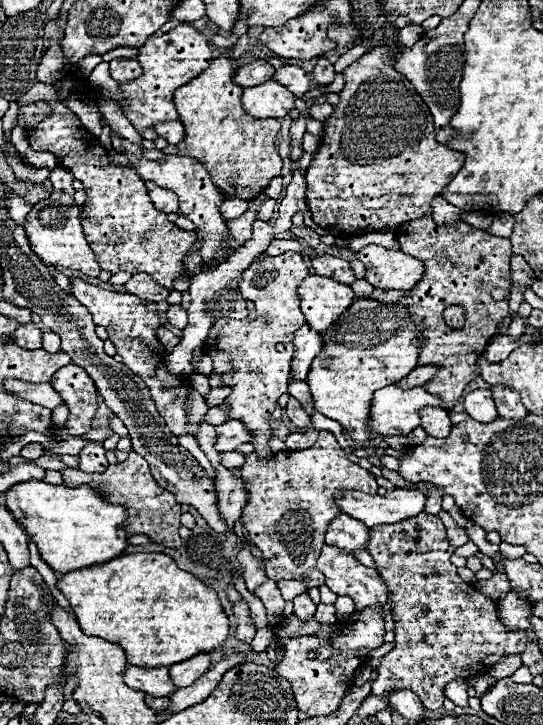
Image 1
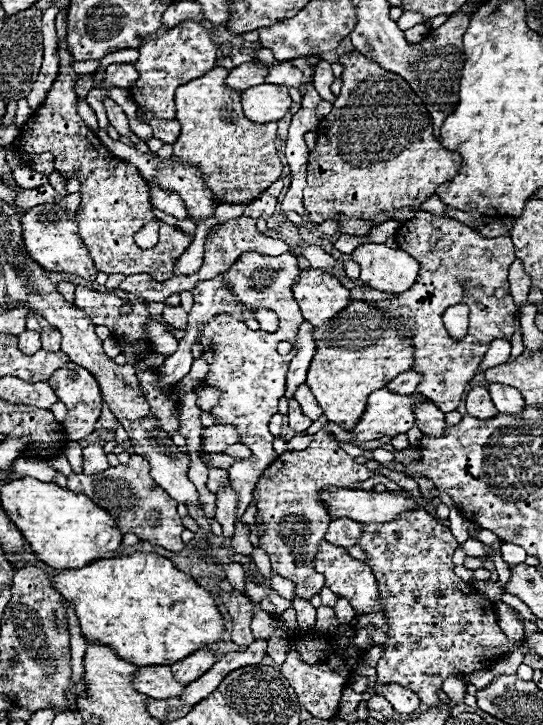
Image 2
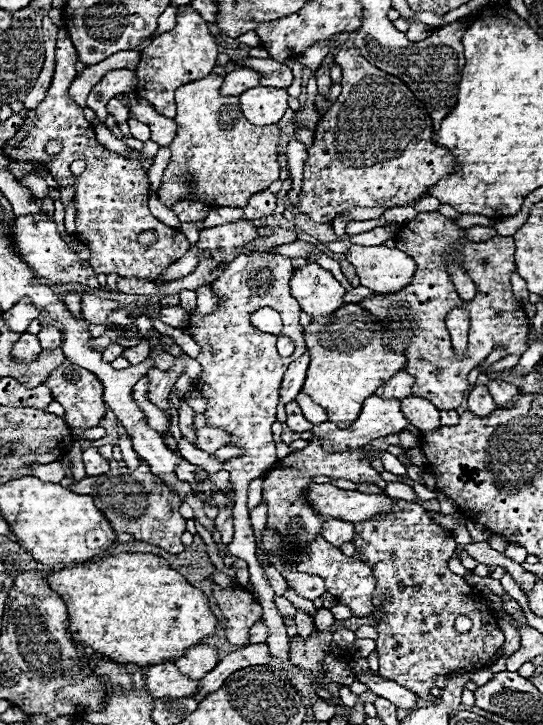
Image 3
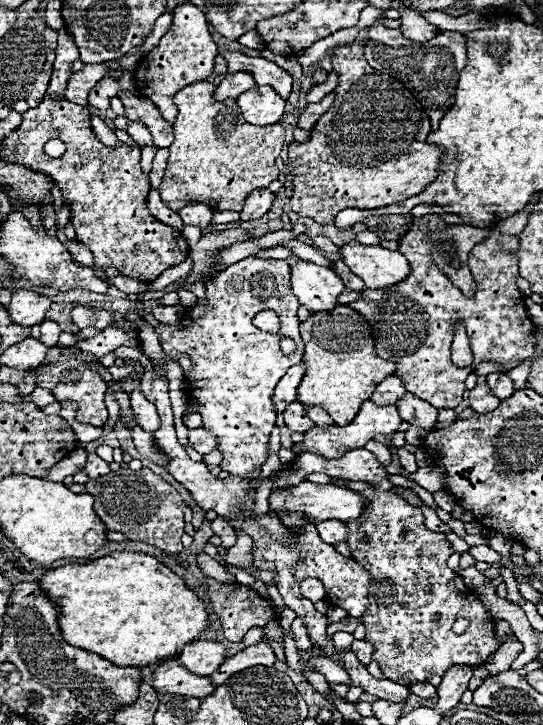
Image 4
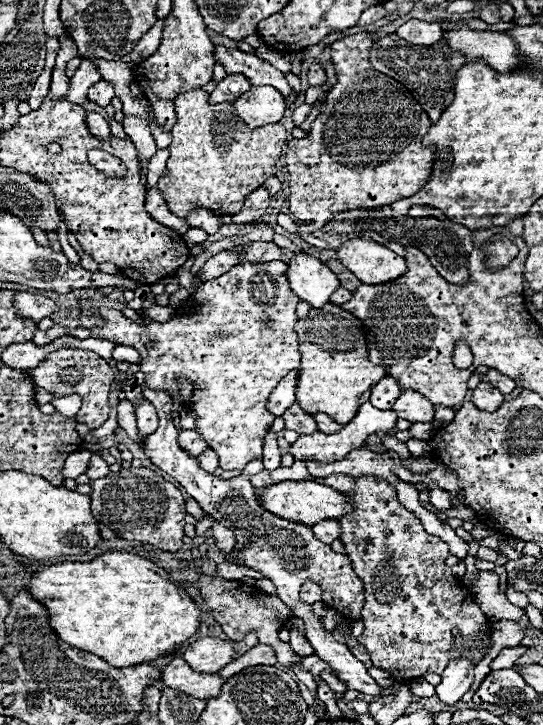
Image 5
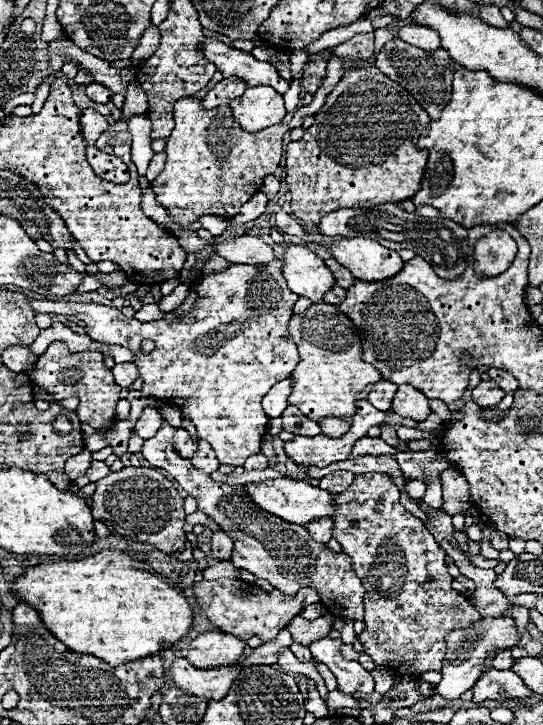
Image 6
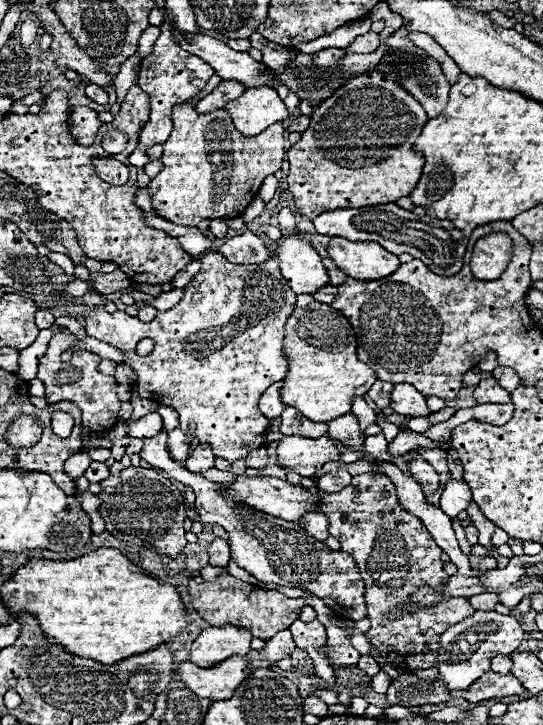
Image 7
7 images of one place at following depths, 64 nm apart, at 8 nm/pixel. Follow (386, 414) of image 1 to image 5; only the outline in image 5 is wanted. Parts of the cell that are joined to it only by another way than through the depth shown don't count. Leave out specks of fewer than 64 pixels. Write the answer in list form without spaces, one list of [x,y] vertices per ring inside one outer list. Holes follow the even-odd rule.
[[[364,402],[358,410],[358,414],[352,418],[350,424],[346,424],[342,430],[334,432],[334,434],[324,434],[324,432],[316,432],[316,434],[302,434],[292,446],[290,446],[290,454],[296,460],[304,460],[304,458],[316,458],[324,464],[340,460],[348,454],[348,450],[356,450],[356,446],[364,446],[366,438],[374,432],[390,432],[396,426],[396,412],[394,410],[378,410],[374,408],[370,402]]]

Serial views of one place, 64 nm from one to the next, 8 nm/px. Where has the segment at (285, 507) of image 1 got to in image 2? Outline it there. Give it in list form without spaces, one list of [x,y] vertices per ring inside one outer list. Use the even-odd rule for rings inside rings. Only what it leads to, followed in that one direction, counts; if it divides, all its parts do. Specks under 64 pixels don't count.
[[[320,430],[314,434],[310,446],[300,452],[280,454],[258,478],[254,498],[258,510],[258,528],[264,532],[258,538],[258,546],[270,556],[272,572],[286,576],[296,582],[296,596],[310,598],[318,594],[324,586],[324,576],[312,568],[316,550],[324,540],[332,516],[320,500],[320,492],[328,486],[336,488],[358,488],[362,481],[372,478],[374,472],[364,464],[356,464],[338,442],[326,432]]]

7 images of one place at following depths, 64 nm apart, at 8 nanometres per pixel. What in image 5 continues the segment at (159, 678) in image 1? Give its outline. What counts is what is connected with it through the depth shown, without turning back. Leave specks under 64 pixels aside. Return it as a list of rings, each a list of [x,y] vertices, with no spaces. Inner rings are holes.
[[[174,658],[170,664],[162,668],[160,684],[164,688],[180,690],[184,694],[192,694],[194,698],[216,698],[220,694],[220,686],[224,680],[216,678],[216,674],[200,674],[194,672],[182,658]]]

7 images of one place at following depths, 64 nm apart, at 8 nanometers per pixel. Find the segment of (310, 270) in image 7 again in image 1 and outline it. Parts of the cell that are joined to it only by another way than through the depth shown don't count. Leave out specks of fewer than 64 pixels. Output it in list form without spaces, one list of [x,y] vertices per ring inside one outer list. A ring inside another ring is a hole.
[[[308,274],[304,284],[298,288],[298,294],[308,326],[318,334],[326,334],[332,322],[336,322],[336,318],[340,318],[340,314],[344,314],[344,310],[354,302],[354,292],[348,284],[318,274]]]

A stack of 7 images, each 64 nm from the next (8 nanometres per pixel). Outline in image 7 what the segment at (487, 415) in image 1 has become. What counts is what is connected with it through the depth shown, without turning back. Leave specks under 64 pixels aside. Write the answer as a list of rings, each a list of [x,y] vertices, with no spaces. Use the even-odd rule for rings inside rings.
[[[486,378],[476,386],[474,398],[478,404],[502,404],[510,398],[510,394],[504,388],[500,388],[494,378]]]

